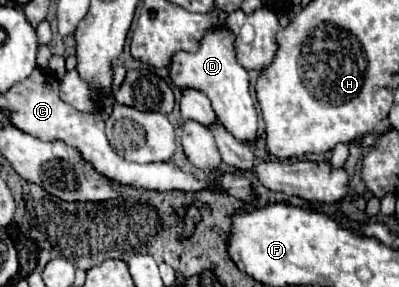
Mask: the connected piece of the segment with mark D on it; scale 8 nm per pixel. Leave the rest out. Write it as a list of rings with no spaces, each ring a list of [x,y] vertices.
[[[217,28],[205,34],[199,50],[195,54],[177,52],[171,64],[171,80],[179,88],[197,88],[207,94],[211,106],[217,114],[217,120],[237,138],[243,142],[255,142],[257,138],[257,108],[249,94],[249,74],[247,70],[237,64],[235,52],[235,36],[227,28]]]

